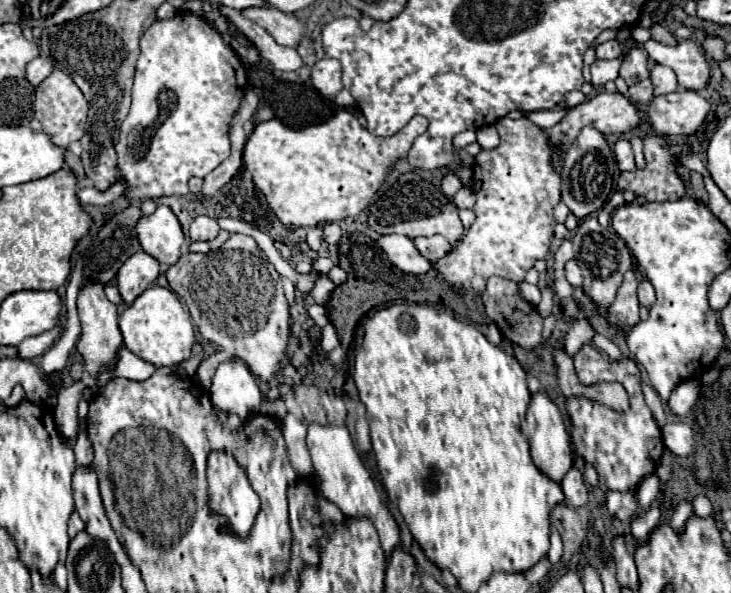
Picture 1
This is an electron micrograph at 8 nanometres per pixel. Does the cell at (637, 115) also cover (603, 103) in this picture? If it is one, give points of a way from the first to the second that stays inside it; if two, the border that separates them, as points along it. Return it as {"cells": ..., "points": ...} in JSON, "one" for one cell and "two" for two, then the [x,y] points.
{"cells":"one","points":[[615,121]]}

